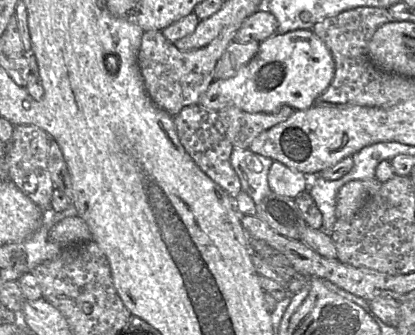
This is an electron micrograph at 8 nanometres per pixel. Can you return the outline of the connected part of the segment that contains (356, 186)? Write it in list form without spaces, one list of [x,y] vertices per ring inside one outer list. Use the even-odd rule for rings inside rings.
[[[376,178],[353,180],[343,185],[336,197],[336,218],[350,219],[381,186]]]

